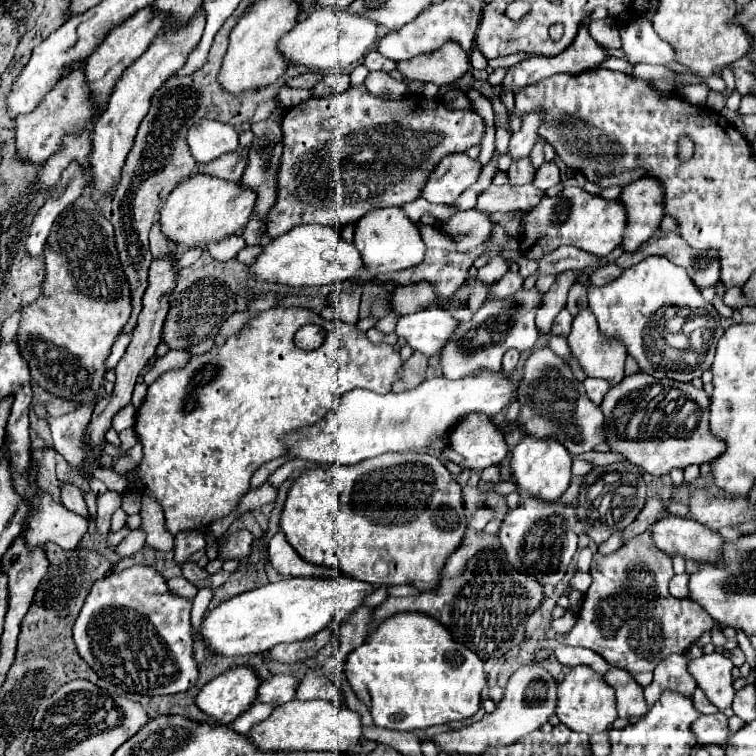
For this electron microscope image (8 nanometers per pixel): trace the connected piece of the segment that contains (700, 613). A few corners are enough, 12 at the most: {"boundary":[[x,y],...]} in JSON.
{"boundary":[[650,531],[594,553],[562,645],[654,671],[714,619],[668,593]]}

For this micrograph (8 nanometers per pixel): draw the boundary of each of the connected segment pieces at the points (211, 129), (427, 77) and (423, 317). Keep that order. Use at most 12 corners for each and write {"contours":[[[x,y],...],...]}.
{"contours":[[[202,119],[188,129],[192,157],[206,165],[238,149],[232,125]],[[458,43],[400,61],[398,71],[422,83],[448,85],[470,71]],[[434,305],[400,315],[394,331],[438,357],[462,323]]]}

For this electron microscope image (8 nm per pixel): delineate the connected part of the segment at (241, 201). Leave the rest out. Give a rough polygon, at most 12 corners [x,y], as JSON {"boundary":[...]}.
{"boundary":[[196,173],[160,209],[168,239],[208,245],[242,229],[256,193]]}

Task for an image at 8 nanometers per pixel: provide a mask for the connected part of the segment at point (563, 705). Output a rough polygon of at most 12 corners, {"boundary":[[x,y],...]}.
{"boundary":[[588,665],[558,689],[556,717],[594,735],[616,721],[614,689]]}

